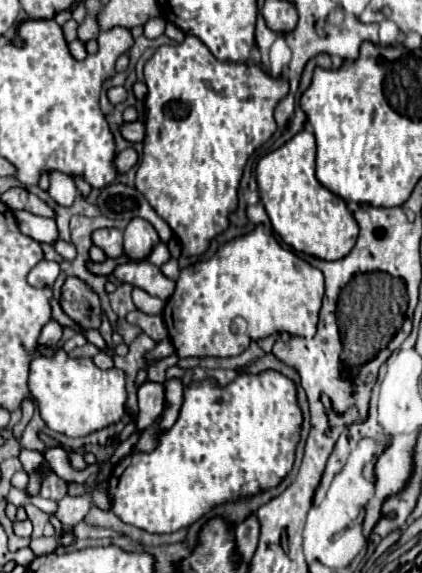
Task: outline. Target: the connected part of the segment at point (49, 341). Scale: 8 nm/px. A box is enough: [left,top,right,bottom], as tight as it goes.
[39,319,63,347]

